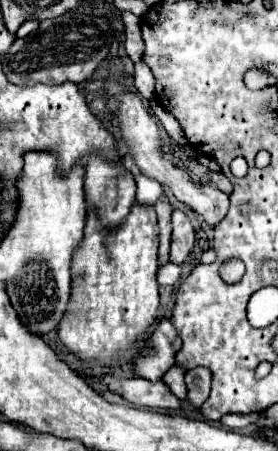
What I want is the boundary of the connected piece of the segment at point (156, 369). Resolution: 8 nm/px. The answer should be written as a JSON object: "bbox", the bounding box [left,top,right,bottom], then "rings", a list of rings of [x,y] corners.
{"bbox":[134,320,178,382],"rings":[[[162,320],[154,330],[150,342],[146,342],[144,350],[134,358],[136,374],[150,382],[156,382],[164,376],[164,372],[176,364],[174,340],[178,332],[170,320]]]}

